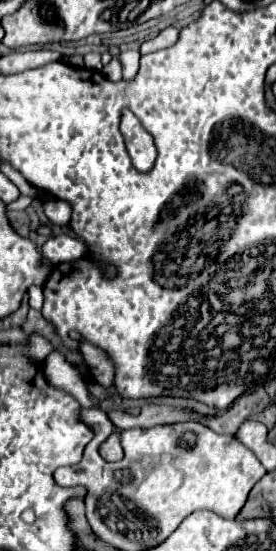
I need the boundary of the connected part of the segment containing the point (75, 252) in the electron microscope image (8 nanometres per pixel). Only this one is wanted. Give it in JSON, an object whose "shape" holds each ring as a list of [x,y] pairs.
{"shape":[[[57,235],[57,237],[49,237],[43,243],[41,253],[49,257],[51,263],[57,265],[57,263],[79,259],[85,253],[85,243],[81,243],[79,239],[67,237],[67,235]]]}

